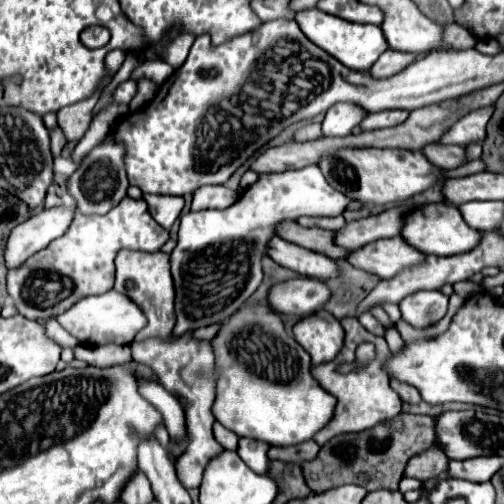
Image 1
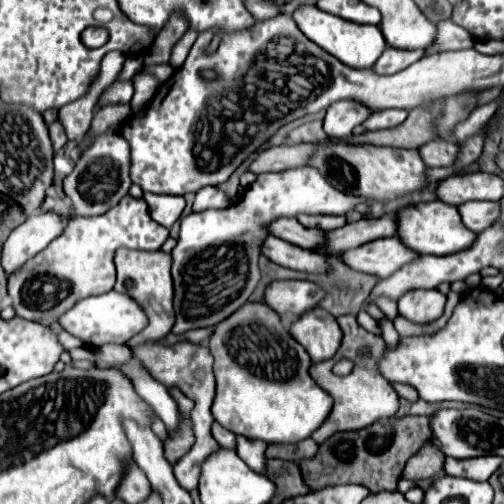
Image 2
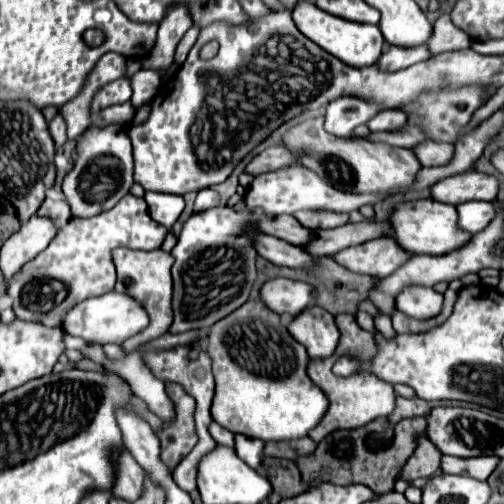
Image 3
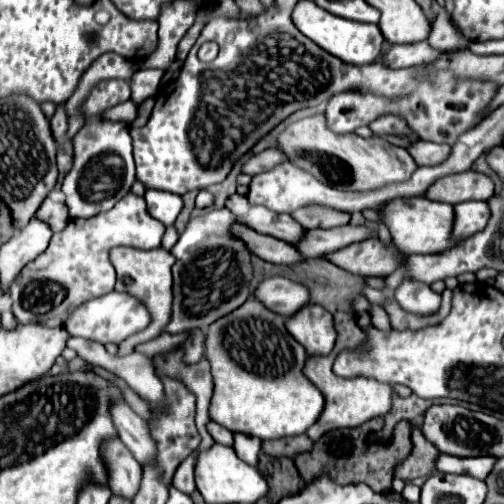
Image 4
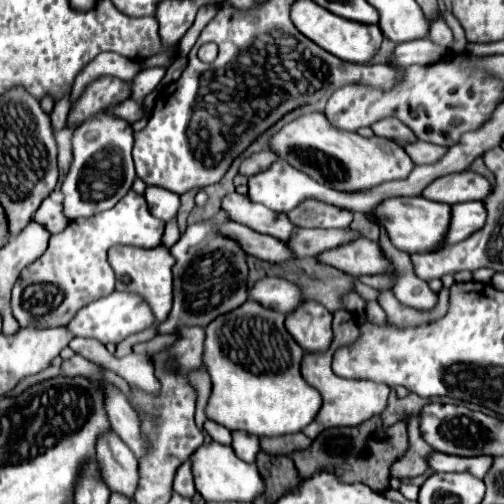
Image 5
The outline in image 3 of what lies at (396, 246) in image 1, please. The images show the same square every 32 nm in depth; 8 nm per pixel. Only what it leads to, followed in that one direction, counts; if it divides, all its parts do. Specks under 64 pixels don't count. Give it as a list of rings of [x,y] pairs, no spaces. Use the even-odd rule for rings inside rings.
[[[376,238],[376,240],[368,240],[356,248],[346,248],[342,252],[338,252],[336,262],[340,262],[342,266],[350,268],[352,272],[360,272],[360,274],[370,274],[376,278],[386,278],[390,276],[396,268],[400,268],[400,264],[408,262],[412,258],[410,252],[406,252],[396,238]]]

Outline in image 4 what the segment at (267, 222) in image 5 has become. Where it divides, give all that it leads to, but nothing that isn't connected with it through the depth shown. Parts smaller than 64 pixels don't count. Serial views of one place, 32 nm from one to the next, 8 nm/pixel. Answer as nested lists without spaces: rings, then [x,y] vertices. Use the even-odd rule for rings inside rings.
[[[232,194],[226,200],[226,208],[230,208],[238,216],[238,220],[244,222],[248,228],[260,234],[274,236],[288,244],[296,244],[296,240],[304,238],[306,234],[306,230],[300,228],[300,224],[296,224],[296,220],[292,220],[290,214],[274,214],[264,206],[252,206],[240,194]]]

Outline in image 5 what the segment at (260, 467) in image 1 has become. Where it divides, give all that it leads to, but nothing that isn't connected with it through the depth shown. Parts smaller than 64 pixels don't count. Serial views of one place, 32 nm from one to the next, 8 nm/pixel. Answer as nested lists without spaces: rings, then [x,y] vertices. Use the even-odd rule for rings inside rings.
[[[232,432],[232,448],[238,458],[242,458],[248,464],[254,464],[260,452],[260,438],[246,432]]]

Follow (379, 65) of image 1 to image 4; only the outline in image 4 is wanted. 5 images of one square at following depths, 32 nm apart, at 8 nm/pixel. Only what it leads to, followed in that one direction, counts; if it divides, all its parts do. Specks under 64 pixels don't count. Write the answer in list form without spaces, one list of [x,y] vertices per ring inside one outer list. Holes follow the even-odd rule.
[[[418,42],[418,44],[400,44],[400,46],[392,46],[384,58],[382,64],[396,70],[396,68],[408,68],[414,64],[424,64],[424,62],[432,62],[436,60],[440,52],[432,50],[428,42]]]

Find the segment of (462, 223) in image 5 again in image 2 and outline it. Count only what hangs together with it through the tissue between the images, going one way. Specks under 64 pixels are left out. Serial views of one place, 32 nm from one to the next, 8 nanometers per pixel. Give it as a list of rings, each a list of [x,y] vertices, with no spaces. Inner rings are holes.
[[[464,202],[458,206],[462,222],[474,232],[482,232],[500,220],[500,202]]]

